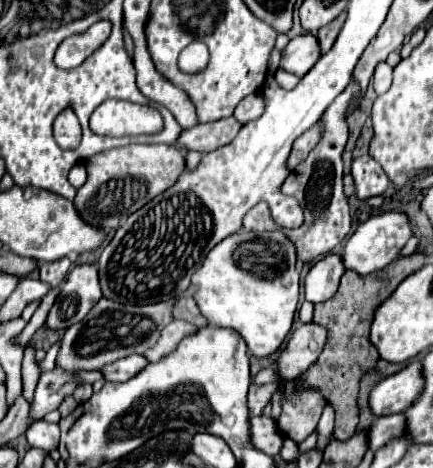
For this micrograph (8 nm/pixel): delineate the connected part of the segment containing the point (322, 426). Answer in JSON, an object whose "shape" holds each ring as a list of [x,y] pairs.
{"shape":[[[327,405],[323,409],[323,415],[321,415],[319,425],[317,425],[317,445],[315,445],[317,451],[325,449],[325,445],[331,441],[331,435],[333,435],[333,417],[335,417],[333,409]]]}

